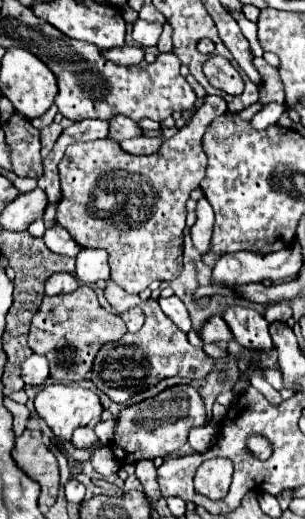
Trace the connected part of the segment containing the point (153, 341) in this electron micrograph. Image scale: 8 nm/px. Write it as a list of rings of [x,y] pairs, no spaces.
[[[106,281],[104,295],[110,305],[122,313],[131,307],[140,307],[146,315],[146,323],[138,333],[126,333],[114,343],[100,347],[92,363],[90,381],[108,395],[114,403],[126,403],[136,391],[148,389],[166,377],[186,377],[186,379],[204,379],[216,367],[216,361],[210,359],[202,349],[192,347],[184,331],[180,331],[160,309],[158,301],[142,301],[138,295],[128,294],[112,281]]]

